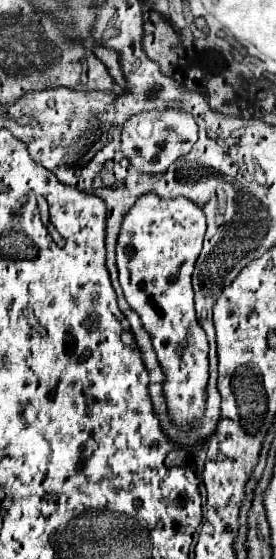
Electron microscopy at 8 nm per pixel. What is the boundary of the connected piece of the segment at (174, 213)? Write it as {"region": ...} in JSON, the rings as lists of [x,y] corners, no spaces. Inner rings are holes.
{"region":[[[154,194],[142,196],[134,208],[126,214],[126,220],[122,222],[122,230],[118,236],[116,246],[116,266],[120,274],[120,286],[124,290],[124,296],[134,312],[140,314],[140,320],[150,334],[154,352],[158,356],[162,374],[164,374],[164,398],[168,408],[168,418],[176,426],[178,432],[188,432],[192,428],[198,428],[202,424],[202,416],[206,412],[206,384],[208,384],[208,338],[194,318],[194,300],[192,300],[192,284],[190,276],[194,270],[194,262],[200,254],[200,244],[206,232],[206,220],[202,210],[192,204],[188,198],[170,198],[162,200]],[[146,292],[150,294],[164,294],[166,298],[154,300],[146,304]]]}

